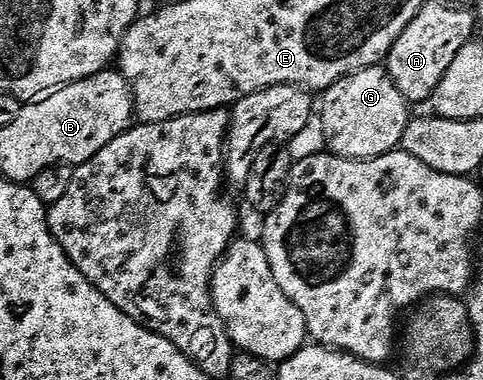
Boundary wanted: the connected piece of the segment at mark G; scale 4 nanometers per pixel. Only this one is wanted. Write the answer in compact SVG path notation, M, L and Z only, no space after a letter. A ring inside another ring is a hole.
M375 65L369 69L360 69L343 77L329 89L323 90L324 106L319 106L318 116L322 119L322 127L326 127L327 152L336 154L337 157L365 161L381 157L387 153L395 153L400 149L402 135L406 135L406 127L410 120L410 102L394 87L387 68Z

